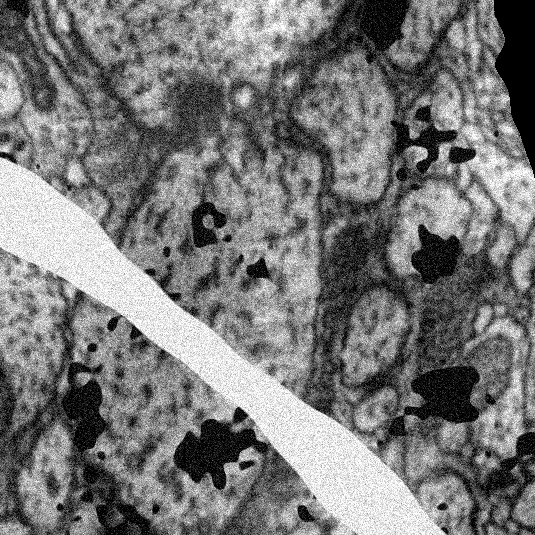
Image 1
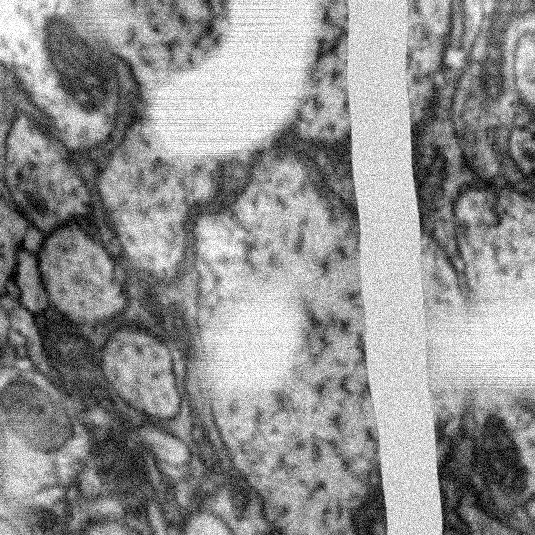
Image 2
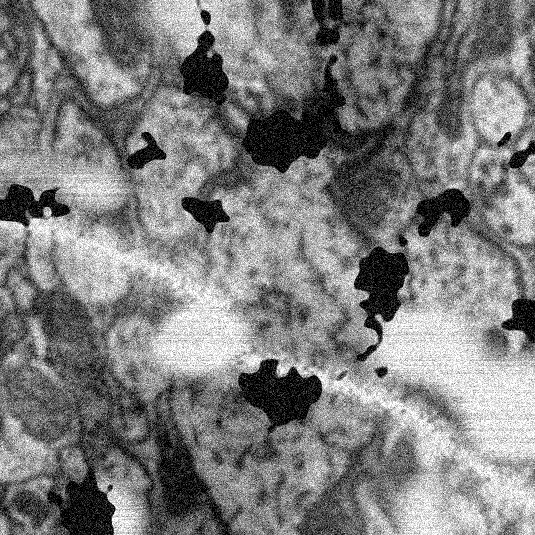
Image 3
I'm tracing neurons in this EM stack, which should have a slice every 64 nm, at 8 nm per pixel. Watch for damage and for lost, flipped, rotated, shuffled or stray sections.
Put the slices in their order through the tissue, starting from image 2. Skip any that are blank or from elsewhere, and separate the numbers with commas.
2, 3, 1

